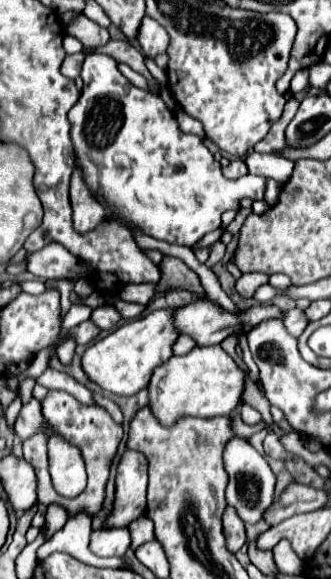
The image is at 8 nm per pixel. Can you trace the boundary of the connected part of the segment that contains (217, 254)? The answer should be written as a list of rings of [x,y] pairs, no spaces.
[[[219,239],[219,241],[215,241],[215,243],[211,245],[211,257],[207,259],[207,267],[213,267],[215,263],[219,263],[219,261],[223,259],[223,253],[225,253],[225,245],[223,245],[221,239]]]

